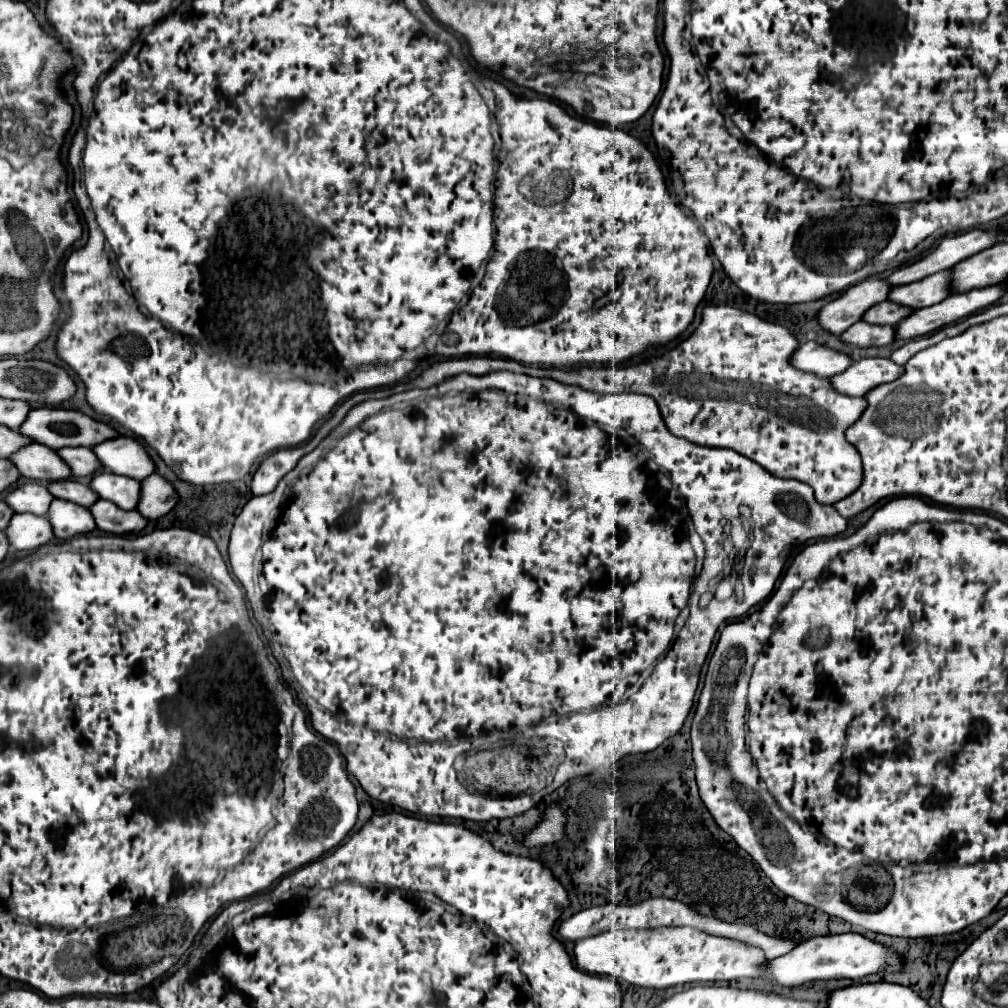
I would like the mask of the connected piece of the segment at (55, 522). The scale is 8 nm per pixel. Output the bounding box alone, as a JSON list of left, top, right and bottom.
[46,500,96,540]

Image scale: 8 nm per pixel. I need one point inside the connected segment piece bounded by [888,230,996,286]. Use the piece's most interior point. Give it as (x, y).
(952, 249)

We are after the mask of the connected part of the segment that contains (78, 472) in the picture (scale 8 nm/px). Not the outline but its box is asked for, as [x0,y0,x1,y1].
[58,448,98,476]

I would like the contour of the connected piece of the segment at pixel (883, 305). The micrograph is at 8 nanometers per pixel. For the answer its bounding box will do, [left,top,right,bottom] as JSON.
[862,302,912,326]

